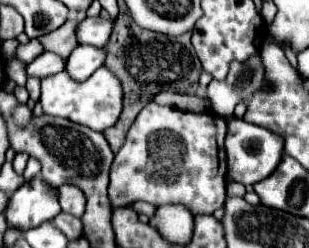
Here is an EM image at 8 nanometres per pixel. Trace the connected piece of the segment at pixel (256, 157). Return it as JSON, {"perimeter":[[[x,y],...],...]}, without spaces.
{"perimeter":[[[238,117],[228,119],[226,133],[226,159],[228,159],[228,177],[242,185],[254,185],[266,179],[282,159],[282,137],[266,131],[264,127],[246,123]]]}

